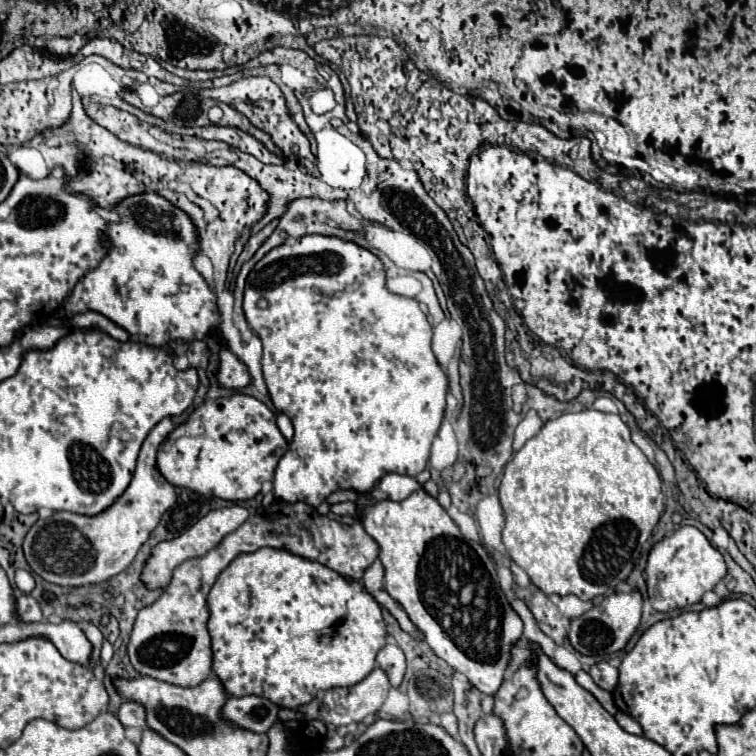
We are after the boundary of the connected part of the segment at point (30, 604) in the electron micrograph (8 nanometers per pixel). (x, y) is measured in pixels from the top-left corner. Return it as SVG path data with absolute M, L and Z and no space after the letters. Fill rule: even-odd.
M23 594L19 600L17 600L17 616L31 624L31 622L41 622L43 616L41 616L41 608L39 608L39 602L29 596L29 594Z

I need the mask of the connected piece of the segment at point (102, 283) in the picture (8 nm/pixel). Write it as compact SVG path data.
M153 192L133 194L129 198L123 198L115 206L115 212L119 216L119 222L107 224L109 252L105 254L105 258L99 262L97 268L87 272L87 288L85 280L77 282L73 294L65 298L63 308L55 316L61 320L69 320L73 314L93 310L107 316L123 330L127 330L133 342L145 342L147 346L157 346L157 348L169 344L175 338L189 344L193 340L203 340L205 336L213 336L217 342L223 344L225 340L217 334L217 328L221 324L217 298L209 290L207 280L197 272L193 264L197 256L197 228L193 226L189 214L185 214L181 208L173 206L169 200Z

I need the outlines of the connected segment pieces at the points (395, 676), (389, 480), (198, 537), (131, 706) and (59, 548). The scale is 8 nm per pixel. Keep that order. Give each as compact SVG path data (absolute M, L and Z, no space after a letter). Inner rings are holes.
M393 644L383 646L377 654L377 664L381 670L385 670L389 682L393 686L401 684L403 674L405 674L405 654L399 646L393 646Z
M385 474L385 478L381 478L381 482L377 482L377 486L367 496L373 500L405 500L419 486L421 484L411 476Z
M231 506L231 508L221 508L221 510L211 510L207 516L203 516L197 524L193 524L187 532L183 532L179 538L173 538L169 542L161 542L153 548L151 558L147 560L147 566L143 568L143 582L149 588L165 588L171 580L171 572L175 566L179 566L181 562L185 562L187 558L197 558L207 554L211 548L217 546L217 542L221 542L221 538L233 530L237 530L245 520L249 518L249 512L243 506Z
M125 700L117 712L117 718L119 722L129 728L129 726L139 726L139 728L145 728L145 710L141 704L137 702L129 702Z
M165 418L159 424L155 424L155 428L149 432L141 446L137 470L133 474L129 488L111 508L97 516L55 512L49 520L37 520L33 524L33 528L25 536L23 550L35 574L59 586L85 586L101 584L129 568L139 548L147 542L149 534L159 524L165 510L169 510L169 506L177 502L175 488L161 476L155 462L157 448L171 430L171 418Z

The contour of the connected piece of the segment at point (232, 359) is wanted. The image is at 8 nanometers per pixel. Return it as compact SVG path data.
M227 346L219 350L219 370L217 370L215 376L217 376L219 386L229 388L229 390L243 390L251 384L249 368Z

